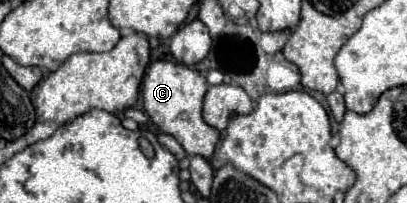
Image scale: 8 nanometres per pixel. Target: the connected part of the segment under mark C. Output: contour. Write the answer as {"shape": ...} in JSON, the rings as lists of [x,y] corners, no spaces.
{"shape":[[[152,61],[141,81],[143,110],[149,119],[163,131],[177,139],[183,145],[189,157],[199,155],[207,161],[213,159],[213,153],[221,141],[221,133],[207,125],[203,119],[203,99],[207,93],[207,81],[199,77],[191,67],[175,65],[171,61]]]}

